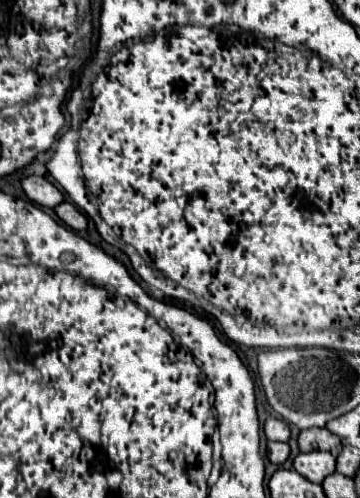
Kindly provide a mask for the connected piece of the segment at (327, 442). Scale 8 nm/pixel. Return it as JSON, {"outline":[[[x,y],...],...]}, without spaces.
{"outline":[[[305,429],[299,433],[301,451],[337,451],[341,439],[327,429]]]}

